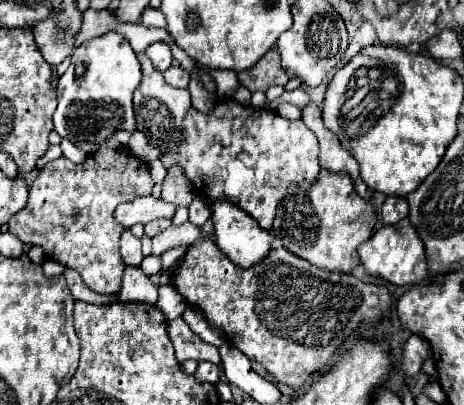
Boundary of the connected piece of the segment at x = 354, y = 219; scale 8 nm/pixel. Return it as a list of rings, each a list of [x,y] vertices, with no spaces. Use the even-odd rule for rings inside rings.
[[[321,168],[317,182],[309,190],[305,190],[305,184],[287,188],[283,202],[277,206],[271,232],[291,254],[303,260],[331,272],[351,272],[359,266],[357,246],[373,234],[375,222],[375,208],[355,192],[351,176]]]

